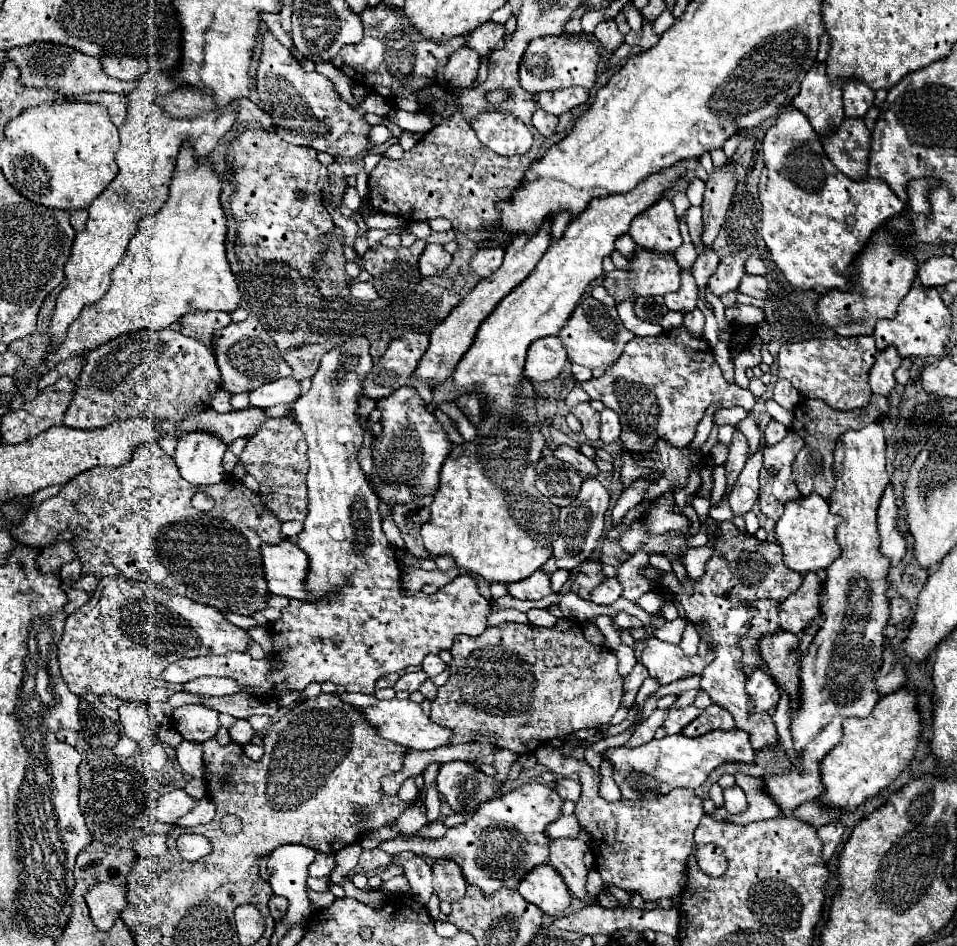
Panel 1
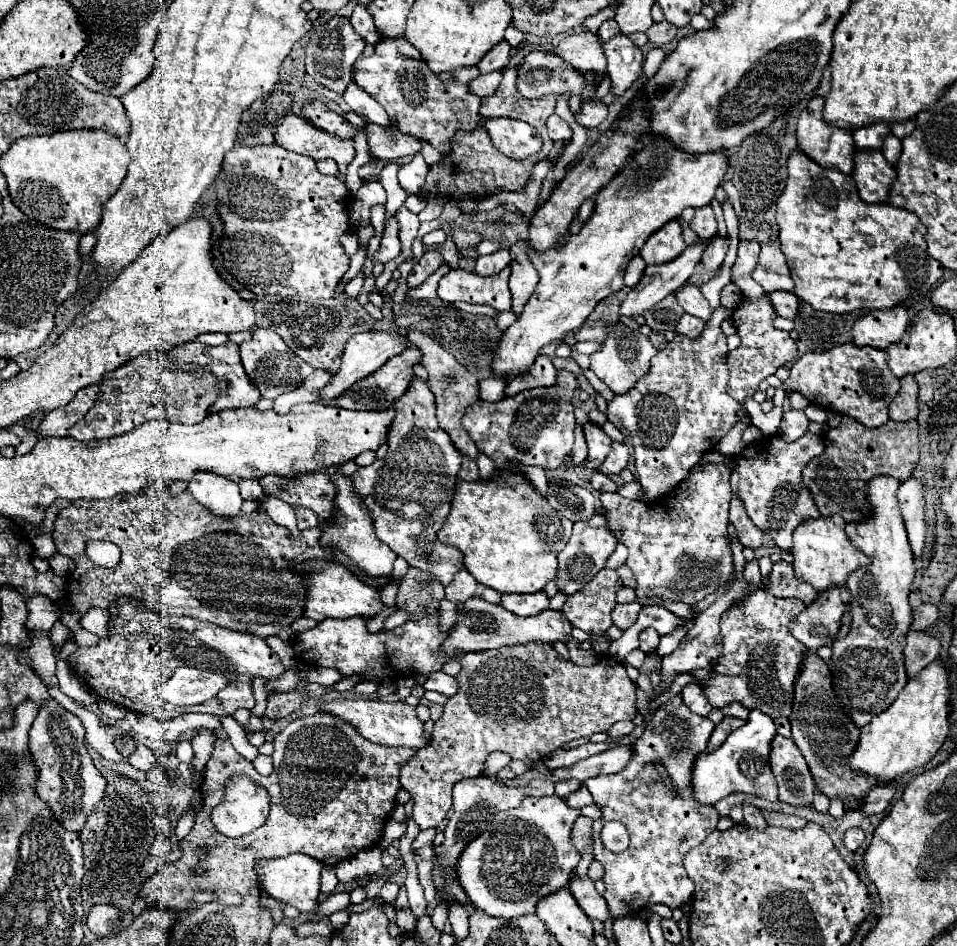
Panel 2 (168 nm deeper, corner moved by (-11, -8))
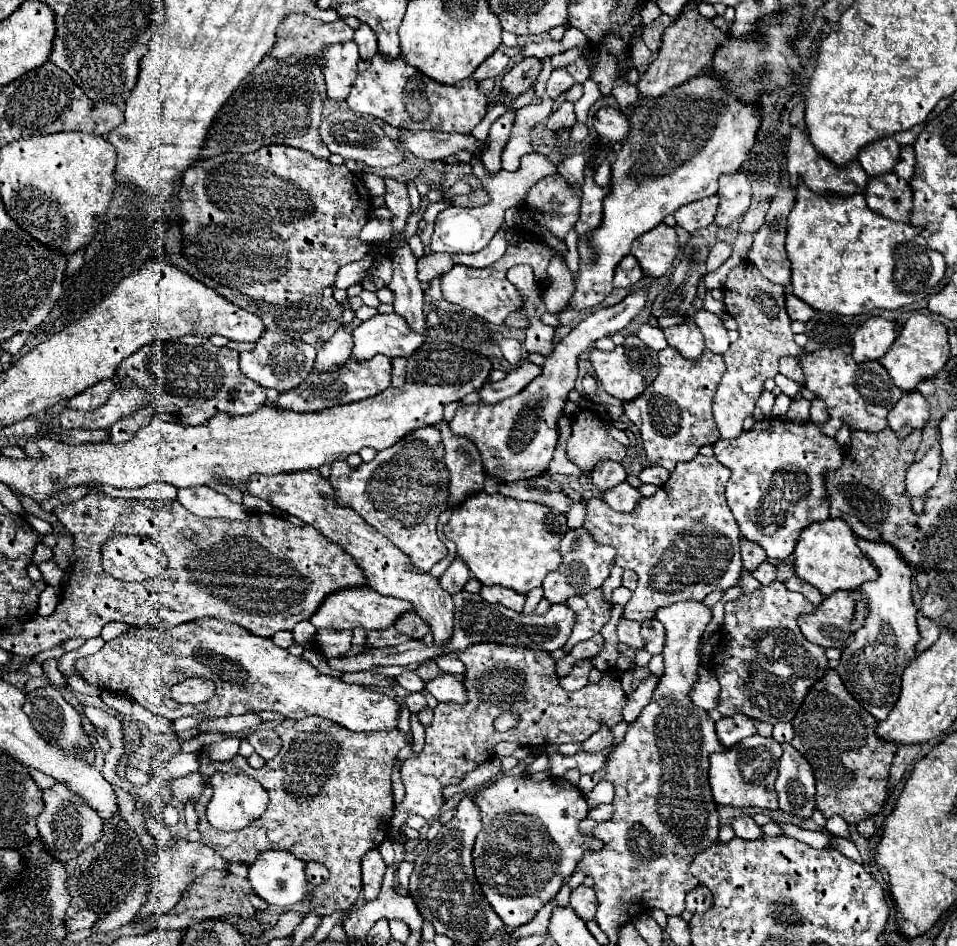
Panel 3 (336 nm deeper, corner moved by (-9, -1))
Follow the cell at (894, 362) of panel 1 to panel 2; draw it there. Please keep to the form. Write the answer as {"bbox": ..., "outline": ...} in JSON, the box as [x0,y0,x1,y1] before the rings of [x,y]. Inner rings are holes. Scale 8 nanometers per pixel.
{"bbox":[889,374,919,422],"outline":[[[911,374],[901,378],[901,392],[889,406],[889,418],[895,422],[917,420],[917,414],[919,414],[917,392],[919,392],[919,386]]]}

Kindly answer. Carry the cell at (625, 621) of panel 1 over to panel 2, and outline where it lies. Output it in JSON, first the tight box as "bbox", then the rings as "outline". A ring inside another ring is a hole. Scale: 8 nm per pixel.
{"bbox":[639,628,659,654],"outline":[[[647,628],[647,630],[641,632],[639,640],[641,640],[639,650],[645,652],[645,654],[651,654],[651,652],[657,648],[657,644],[659,644],[659,634],[657,634],[653,628]]]}

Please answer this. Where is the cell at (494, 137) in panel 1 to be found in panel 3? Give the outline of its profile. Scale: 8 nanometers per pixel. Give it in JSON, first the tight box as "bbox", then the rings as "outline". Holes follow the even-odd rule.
{"bbox":[347,51,487,135],"outline":[[[377,51],[369,61],[361,59],[357,63],[357,79],[347,97],[347,105],[351,111],[379,117],[393,127],[461,135],[469,135],[471,129],[481,123],[481,115],[485,115],[487,111],[485,103],[487,97],[479,95],[477,81],[473,77],[455,85],[443,85],[429,79],[419,69],[407,65],[401,55],[389,59],[387,55],[381,55],[381,51]]]}

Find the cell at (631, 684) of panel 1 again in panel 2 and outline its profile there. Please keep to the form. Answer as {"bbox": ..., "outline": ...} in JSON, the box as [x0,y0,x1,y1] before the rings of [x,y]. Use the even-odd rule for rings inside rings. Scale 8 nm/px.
{"bbox":[607,722,633,738],"outline":[[[617,722],[607,730],[609,738],[619,738],[619,736],[627,736],[633,730],[633,722]]]}

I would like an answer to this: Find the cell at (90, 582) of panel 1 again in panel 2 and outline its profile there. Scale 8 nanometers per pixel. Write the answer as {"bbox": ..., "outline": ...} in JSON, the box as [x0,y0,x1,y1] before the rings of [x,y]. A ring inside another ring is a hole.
{"bbox":[81,608,109,638],"outline":[[[91,608],[83,620],[81,620],[81,626],[97,636],[103,636],[103,638],[109,638],[109,612],[107,610],[101,610],[101,608]]]}

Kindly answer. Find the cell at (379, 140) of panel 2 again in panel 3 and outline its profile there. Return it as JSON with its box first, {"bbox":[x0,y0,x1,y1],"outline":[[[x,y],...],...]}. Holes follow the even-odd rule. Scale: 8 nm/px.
{"bbox":[397,129,485,159],"outline":[[[399,129],[397,143],[409,149],[413,155],[423,159],[443,159],[455,155],[457,151],[465,149],[473,155],[479,155],[485,143],[477,143],[469,135],[449,135],[449,133],[435,133],[435,131],[409,131]]]}

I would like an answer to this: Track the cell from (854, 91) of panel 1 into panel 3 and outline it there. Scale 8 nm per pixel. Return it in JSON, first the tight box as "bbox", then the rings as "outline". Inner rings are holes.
{"bbox":[859,137,899,175],"outline":[[[881,137],[859,149],[859,163],[867,175],[879,175],[893,169],[895,159],[899,157],[899,143],[893,137]]]}

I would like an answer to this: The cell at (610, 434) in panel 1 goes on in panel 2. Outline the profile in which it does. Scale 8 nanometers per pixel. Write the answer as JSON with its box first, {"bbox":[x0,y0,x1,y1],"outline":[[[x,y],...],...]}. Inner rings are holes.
{"bbox":[599,442,629,476],"outline":[[[613,442],[611,446],[611,452],[609,456],[605,458],[605,462],[601,464],[599,472],[605,474],[605,476],[611,476],[611,474],[621,474],[621,470],[625,470],[629,462],[629,450],[625,444],[619,444],[619,442]]]}

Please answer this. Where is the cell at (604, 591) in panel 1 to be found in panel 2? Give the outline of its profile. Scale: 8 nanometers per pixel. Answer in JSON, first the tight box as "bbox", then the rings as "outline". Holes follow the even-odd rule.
{"bbox":[611,602,641,630],"outline":[[[631,602],[631,604],[617,604],[611,618],[613,618],[613,626],[617,626],[619,630],[627,630],[635,620],[637,614],[641,610],[639,602]]]}

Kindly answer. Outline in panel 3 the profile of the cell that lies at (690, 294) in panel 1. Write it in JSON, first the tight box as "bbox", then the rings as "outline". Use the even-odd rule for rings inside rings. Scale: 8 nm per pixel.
{"bbox":[663,317,703,359],"outline":[[[685,317],[683,323],[673,325],[663,329],[665,339],[671,347],[679,349],[681,355],[685,355],[687,359],[695,359],[699,357],[699,353],[703,351],[703,335],[699,331],[699,327],[693,323],[691,317]]]}

